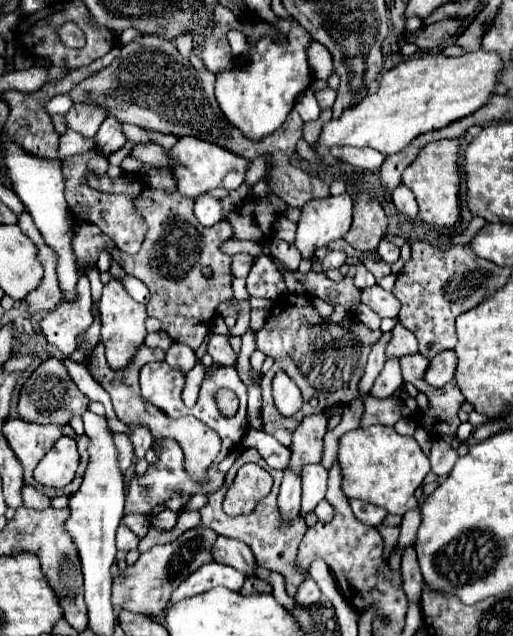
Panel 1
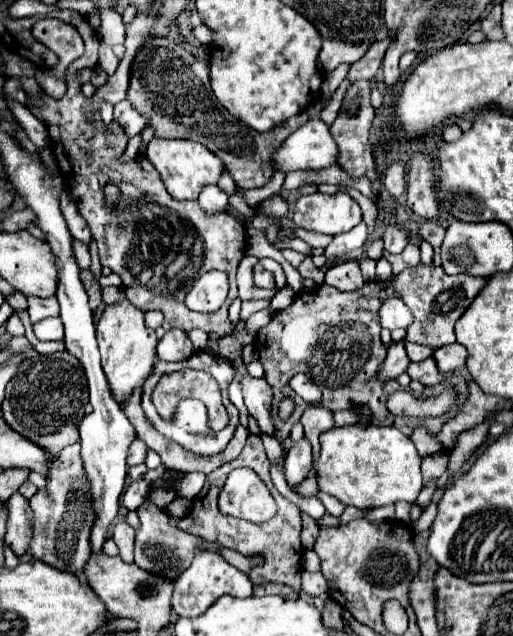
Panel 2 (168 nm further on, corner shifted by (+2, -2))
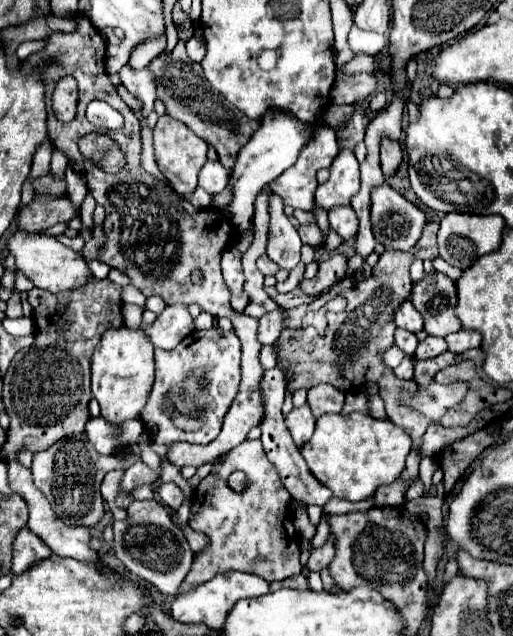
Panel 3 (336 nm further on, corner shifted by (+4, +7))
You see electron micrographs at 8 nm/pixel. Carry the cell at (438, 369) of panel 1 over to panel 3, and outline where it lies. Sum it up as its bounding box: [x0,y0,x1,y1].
[446,330,480,354]

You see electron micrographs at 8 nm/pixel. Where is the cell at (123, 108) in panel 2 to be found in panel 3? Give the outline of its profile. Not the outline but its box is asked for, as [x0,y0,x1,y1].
[120,66,154,118]

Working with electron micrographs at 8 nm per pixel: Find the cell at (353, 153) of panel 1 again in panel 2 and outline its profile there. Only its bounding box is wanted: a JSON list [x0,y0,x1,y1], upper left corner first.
[272,103,338,173]

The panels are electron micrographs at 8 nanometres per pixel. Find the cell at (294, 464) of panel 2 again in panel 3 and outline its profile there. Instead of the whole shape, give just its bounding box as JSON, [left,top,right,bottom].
[286,404,314,448]

